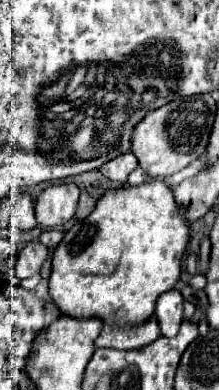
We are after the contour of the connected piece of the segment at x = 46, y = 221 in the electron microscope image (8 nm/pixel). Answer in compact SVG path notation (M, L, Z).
M58 183L40 193L36 199L36 221L42 227L58 227L68 223L78 205L80 189L74 183Z

